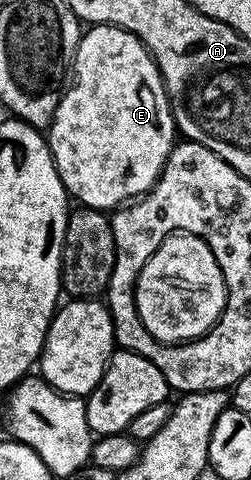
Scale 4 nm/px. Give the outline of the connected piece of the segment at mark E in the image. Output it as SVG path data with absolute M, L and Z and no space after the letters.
M95 24L84 29L73 58L71 83L61 93L47 139L59 178L78 205L113 210L144 196L153 187L173 149L175 125L161 71L135 34L113 24Z

